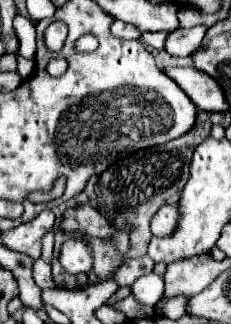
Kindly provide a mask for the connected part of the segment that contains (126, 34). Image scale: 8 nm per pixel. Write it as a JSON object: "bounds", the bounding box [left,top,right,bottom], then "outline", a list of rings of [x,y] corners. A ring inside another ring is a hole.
{"bounds":[110,20,140,39],"outline":[[[115,20],[110,27],[112,35],[121,39],[137,39],[140,37],[140,31],[132,24],[124,23],[120,20]]]}

